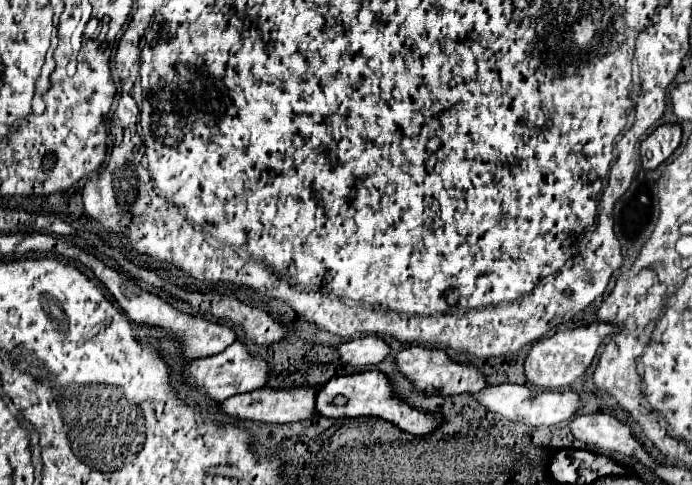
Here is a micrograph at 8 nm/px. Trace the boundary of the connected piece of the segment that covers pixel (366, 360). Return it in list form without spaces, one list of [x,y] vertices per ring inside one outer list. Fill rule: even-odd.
[[[365,336],[365,338],[343,342],[335,350],[341,362],[349,366],[357,366],[357,368],[379,364],[389,354],[389,346],[381,338],[375,338],[375,336]]]

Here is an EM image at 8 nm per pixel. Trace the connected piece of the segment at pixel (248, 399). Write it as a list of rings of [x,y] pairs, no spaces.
[[[259,388],[253,392],[231,396],[229,400],[221,402],[219,408],[223,414],[237,420],[253,420],[253,422],[269,422],[269,424],[287,424],[287,422],[297,422],[297,420],[307,420],[317,416],[315,388],[291,388],[291,390]]]

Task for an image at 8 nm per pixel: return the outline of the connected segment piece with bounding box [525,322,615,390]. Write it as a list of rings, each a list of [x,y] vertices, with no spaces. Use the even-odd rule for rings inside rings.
[[[595,322],[591,326],[581,326],[569,332],[557,332],[551,338],[539,340],[533,344],[527,360],[525,360],[525,376],[531,386],[543,388],[543,390],[561,390],[569,384],[573,384],[591,364],[591,360],[597,354],[597,348],[601,346],[603,338],[615,332],[611,324]]]

